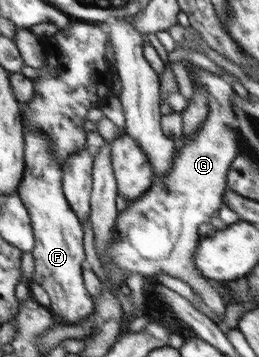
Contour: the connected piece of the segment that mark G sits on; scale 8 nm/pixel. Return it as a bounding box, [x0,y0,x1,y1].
[110,65,240,318]

